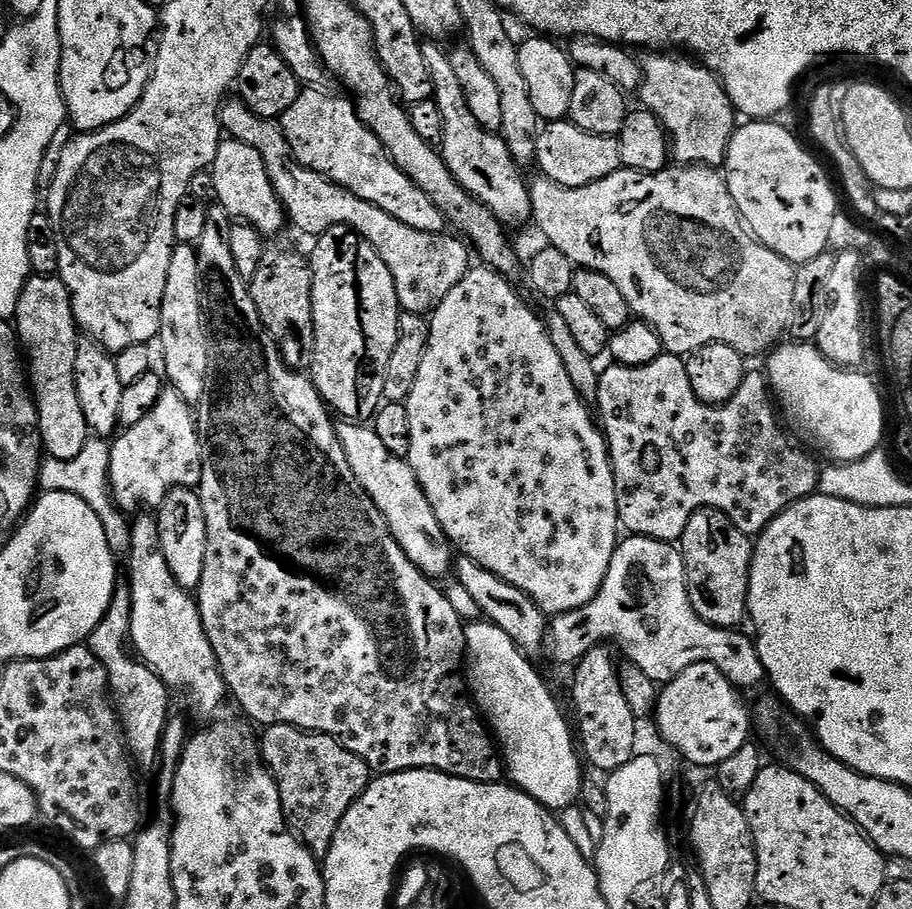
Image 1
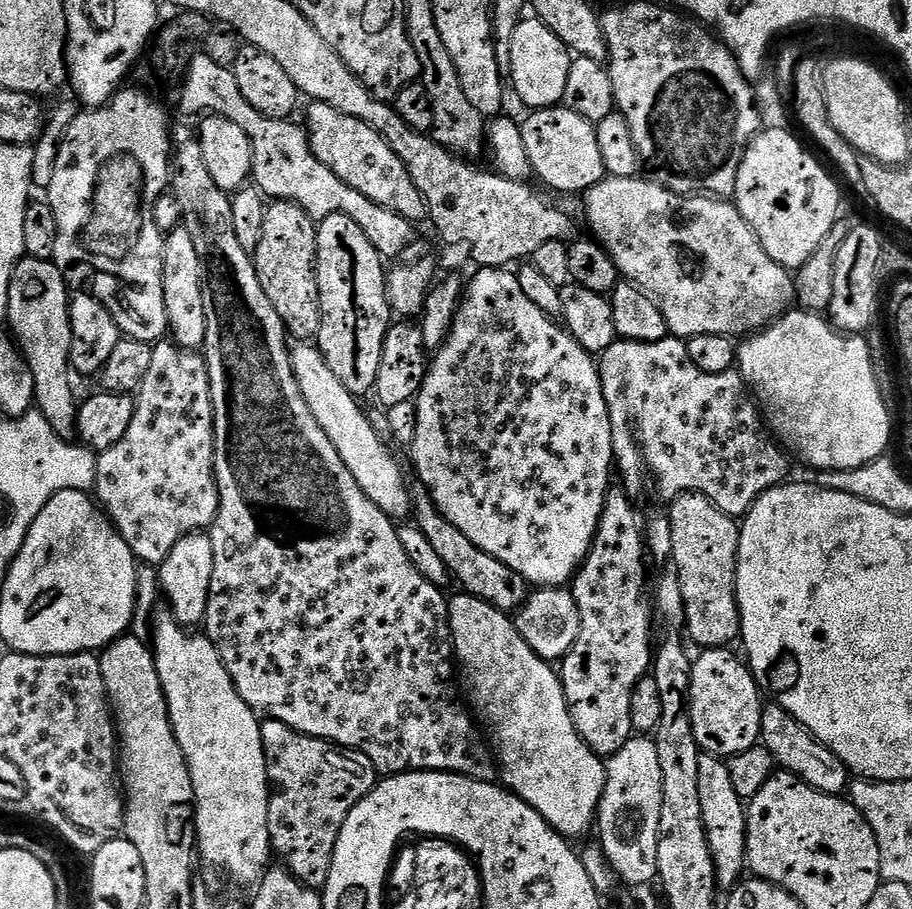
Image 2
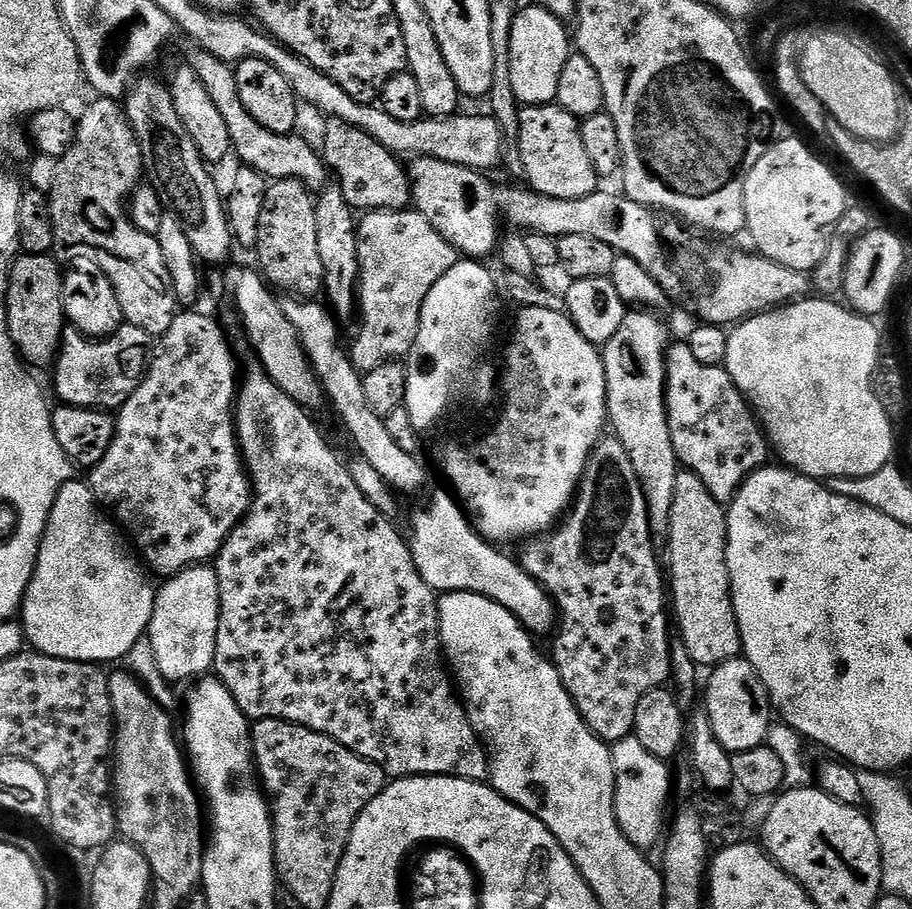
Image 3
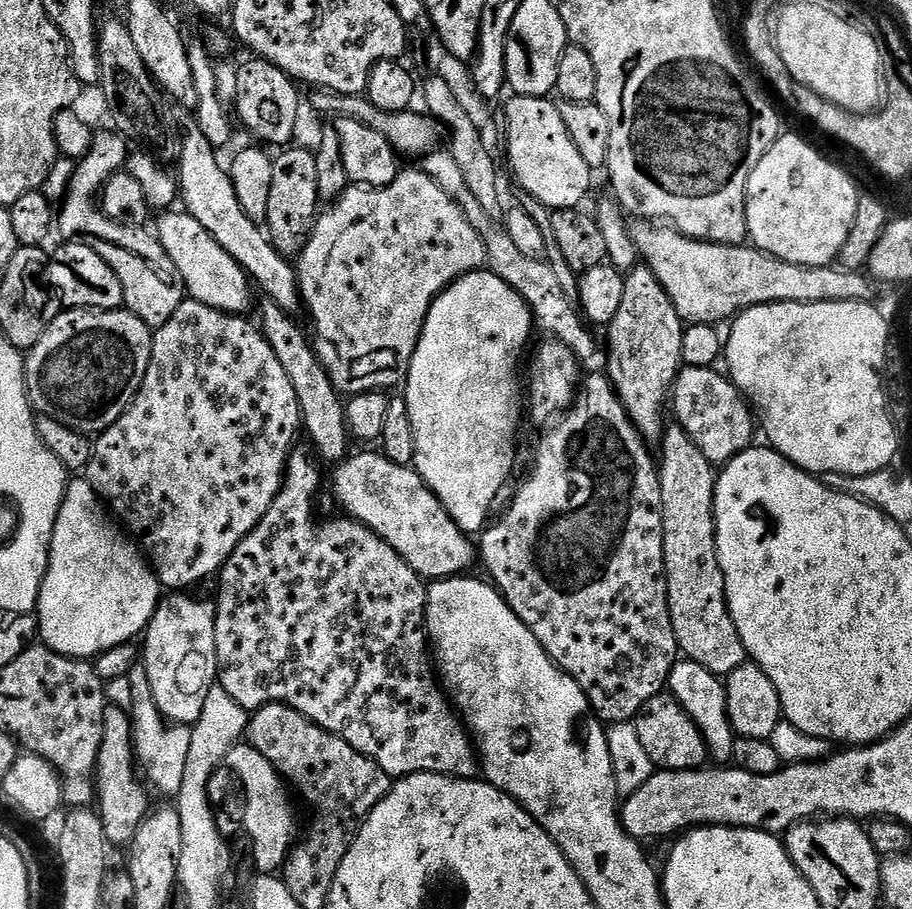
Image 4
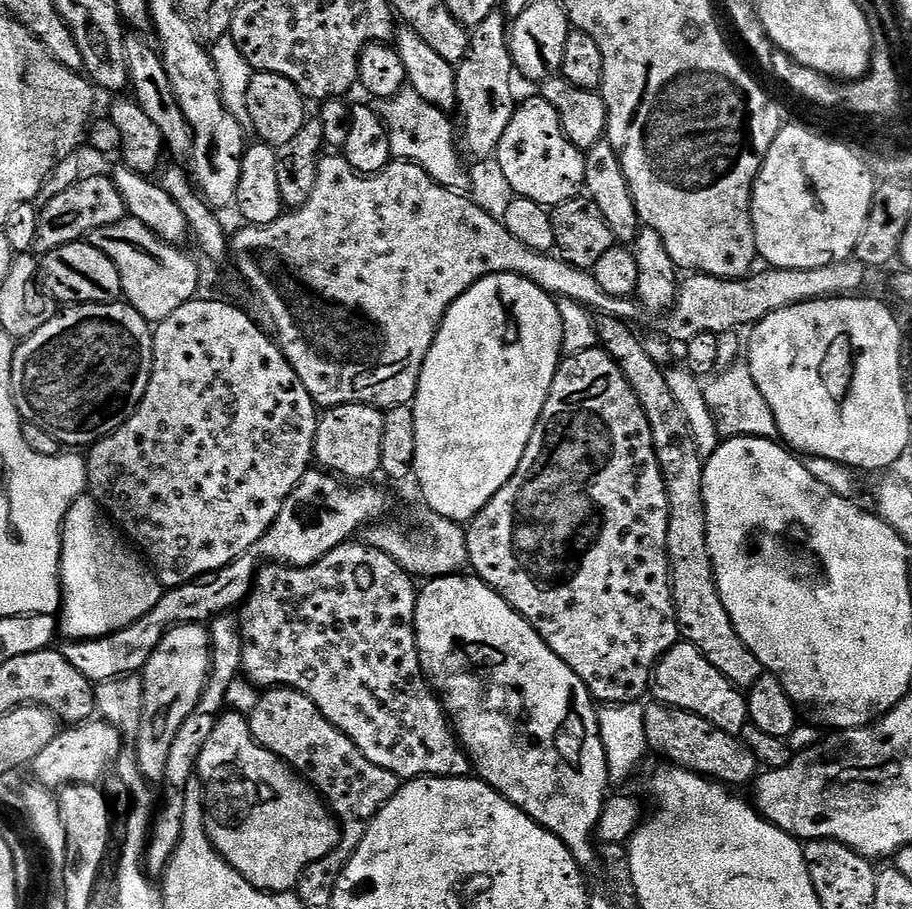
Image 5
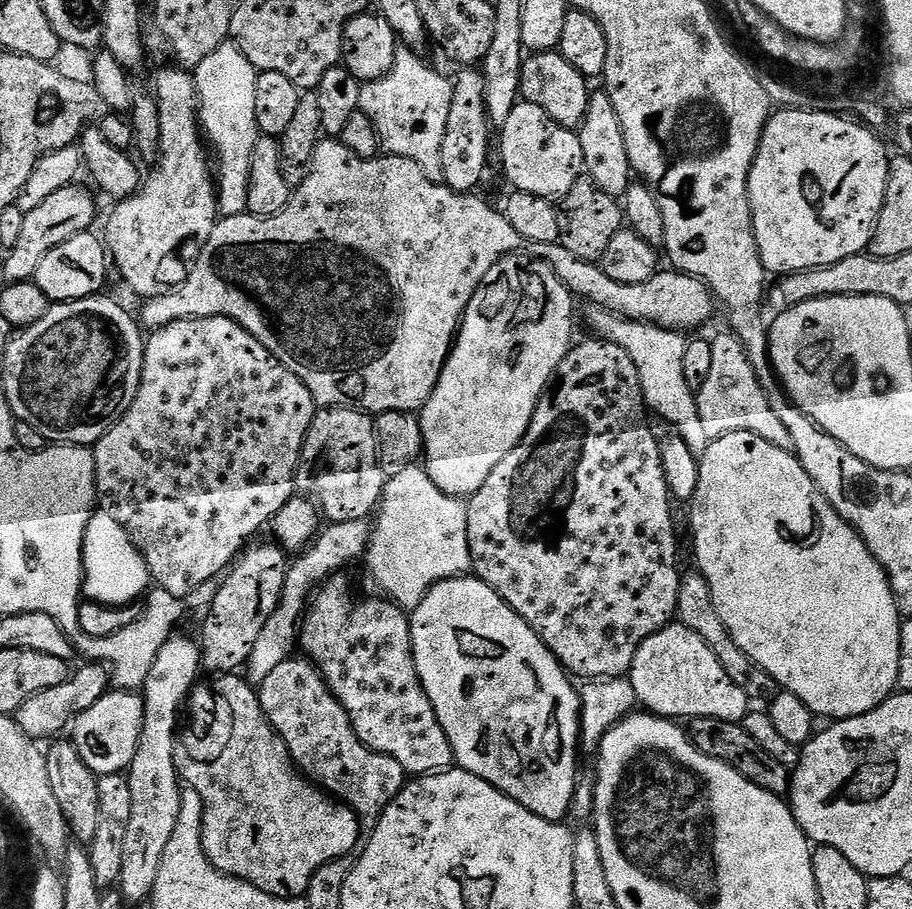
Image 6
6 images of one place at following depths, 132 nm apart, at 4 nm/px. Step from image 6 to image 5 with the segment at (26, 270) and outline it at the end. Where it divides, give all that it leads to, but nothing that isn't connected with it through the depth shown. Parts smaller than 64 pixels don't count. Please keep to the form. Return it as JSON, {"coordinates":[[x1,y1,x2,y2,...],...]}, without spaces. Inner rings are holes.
{"coordinates":[[85,175,68,190,64,190,62,194,50,199,48,204,39,209,39,213,36,248,44,252,52,252,64,244,83,241,88,233,96,228,117,224,119,220,128,216,128,207,111,175]]}

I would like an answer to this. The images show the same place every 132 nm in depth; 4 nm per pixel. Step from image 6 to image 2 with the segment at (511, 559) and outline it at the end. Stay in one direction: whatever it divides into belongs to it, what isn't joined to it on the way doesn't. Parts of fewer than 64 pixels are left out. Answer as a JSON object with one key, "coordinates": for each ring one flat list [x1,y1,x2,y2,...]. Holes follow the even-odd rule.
{"coordinates":[[612,486,608,489,608,501,604,503,604,514,600,519,599,530,596,531,596,541,592,543,592,549,588,552,587,559,580,565,580,571,576,573,571,585,570,591,574,602,580,611,580,637,578,642,569,650,568,655,562,661,562,667,559,669,558,675,560,682,564,686,564,697,568,703,570,710,570,718,574,722,574,730,578,730,578,734,582,738,582,742,586,742,586,746,595,756,607,758,618,754,618,750,622,750,626,746,628,740,633,739,632,723,630,722,630,714,632,713,632,695,638,686,640,680,645,679,649,675,654,659,654,640,652,644,652,620,654,624,654,608,650,603,650,580,648,584,648,572,644,569,644,560,646,561,646,537,642,531,642,520,636,517,636,508,633,497,624,491,623,487]]}

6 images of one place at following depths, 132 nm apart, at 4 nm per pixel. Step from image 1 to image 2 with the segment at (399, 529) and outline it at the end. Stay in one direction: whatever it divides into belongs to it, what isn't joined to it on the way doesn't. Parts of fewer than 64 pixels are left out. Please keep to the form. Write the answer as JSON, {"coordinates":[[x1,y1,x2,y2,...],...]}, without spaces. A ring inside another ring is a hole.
{"coordinates":[[300,342,291,349,294,378,298,378,298,386,302,390,302,398,306,398,306,406,310,406,310,414,318,418,318,426,326,430,326,438,338,450,338,458,346,462,346,470,354,474,354,482,362,486,362,494,374,502,394,522,404,522,413,515,412,493,408,482,400,473,400,466,387,448,385,437,374,430,369,413,360,409,361,401,334,378,334,370,326,366,326,358,322,358,320,349,308,342]]}

